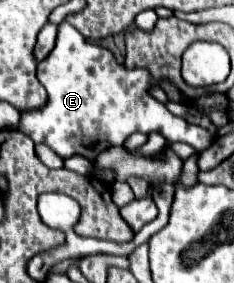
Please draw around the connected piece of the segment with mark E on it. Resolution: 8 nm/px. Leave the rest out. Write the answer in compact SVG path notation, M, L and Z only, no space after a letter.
M68 22L58 24L56 46L48 58L38 64L36 76L46 88L46 106L20 112L18 128L36 144L50 146L62 158L82 154L94 160L104 148L122 146L134 132L160 132L168 142L186 142L196 152L206 150L212 142L212 134L206 128L170 114L164 104L148 94L148 86L154 82L148 70L126 70L114 60L110 50L82 38Z

